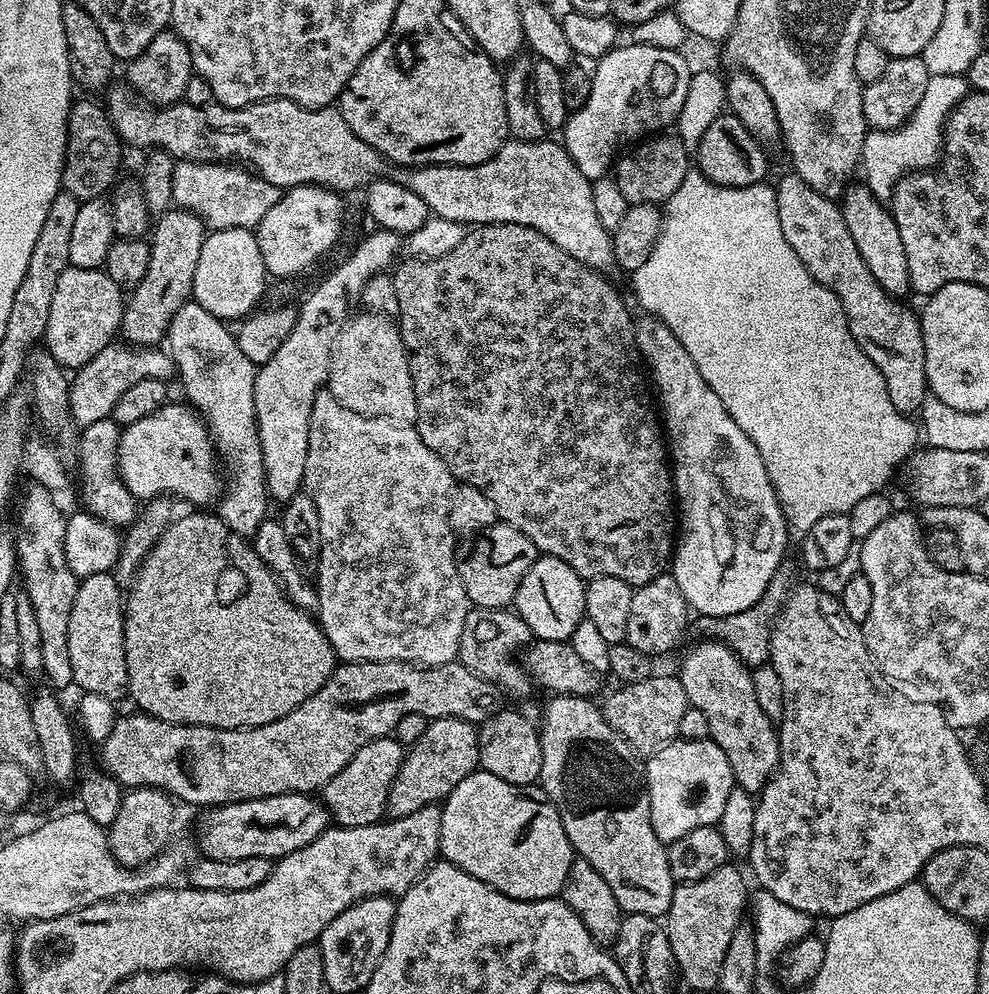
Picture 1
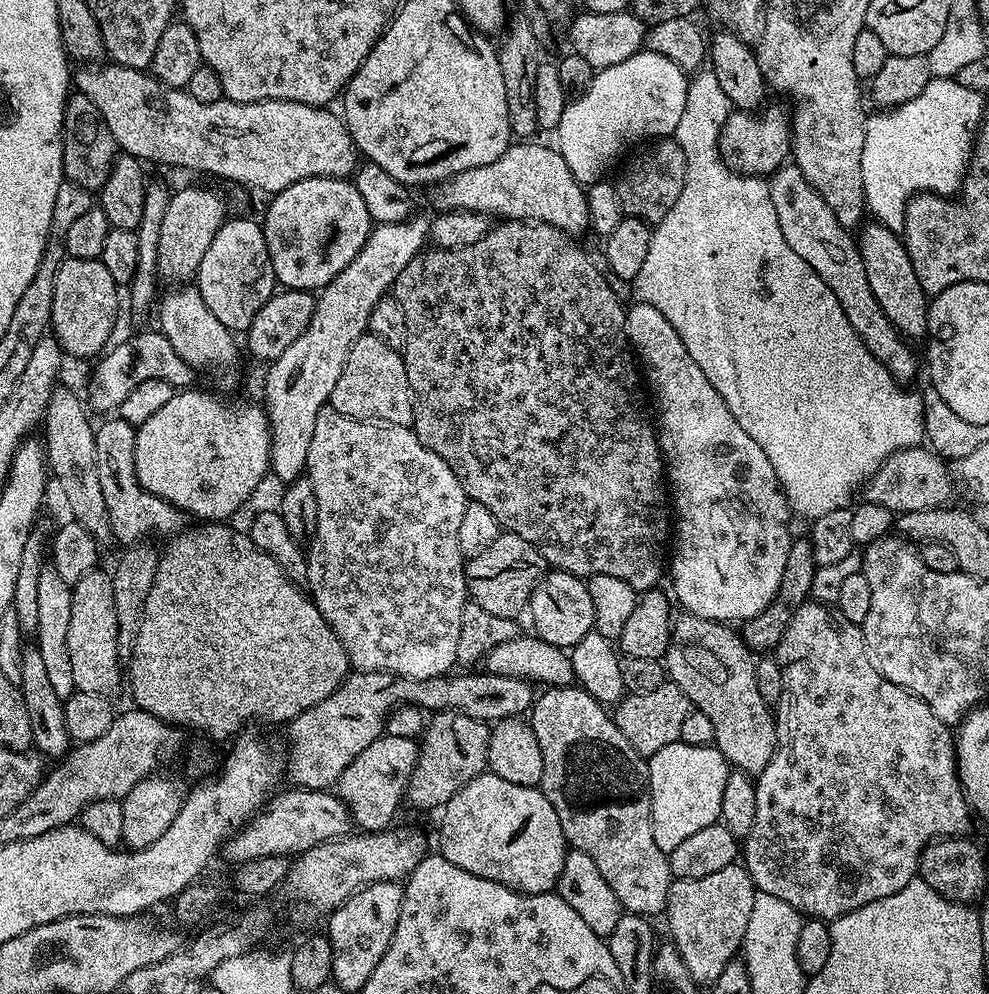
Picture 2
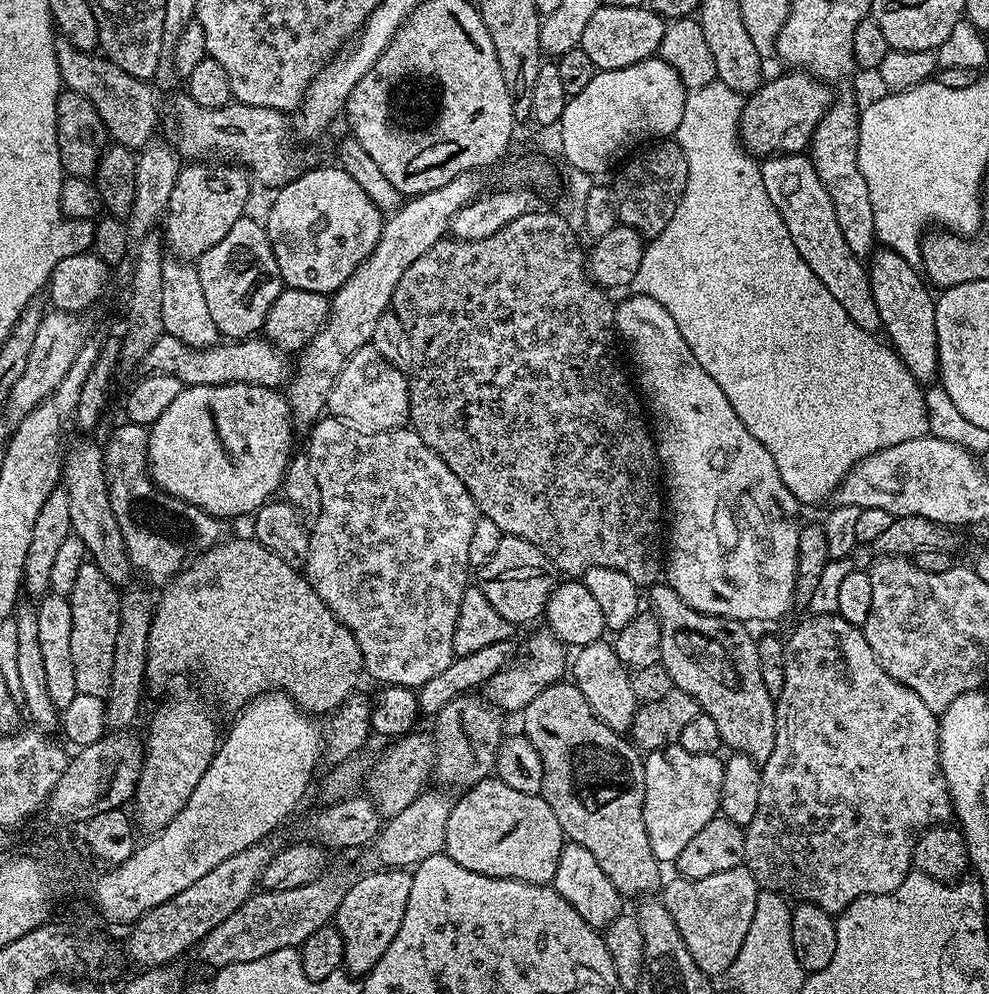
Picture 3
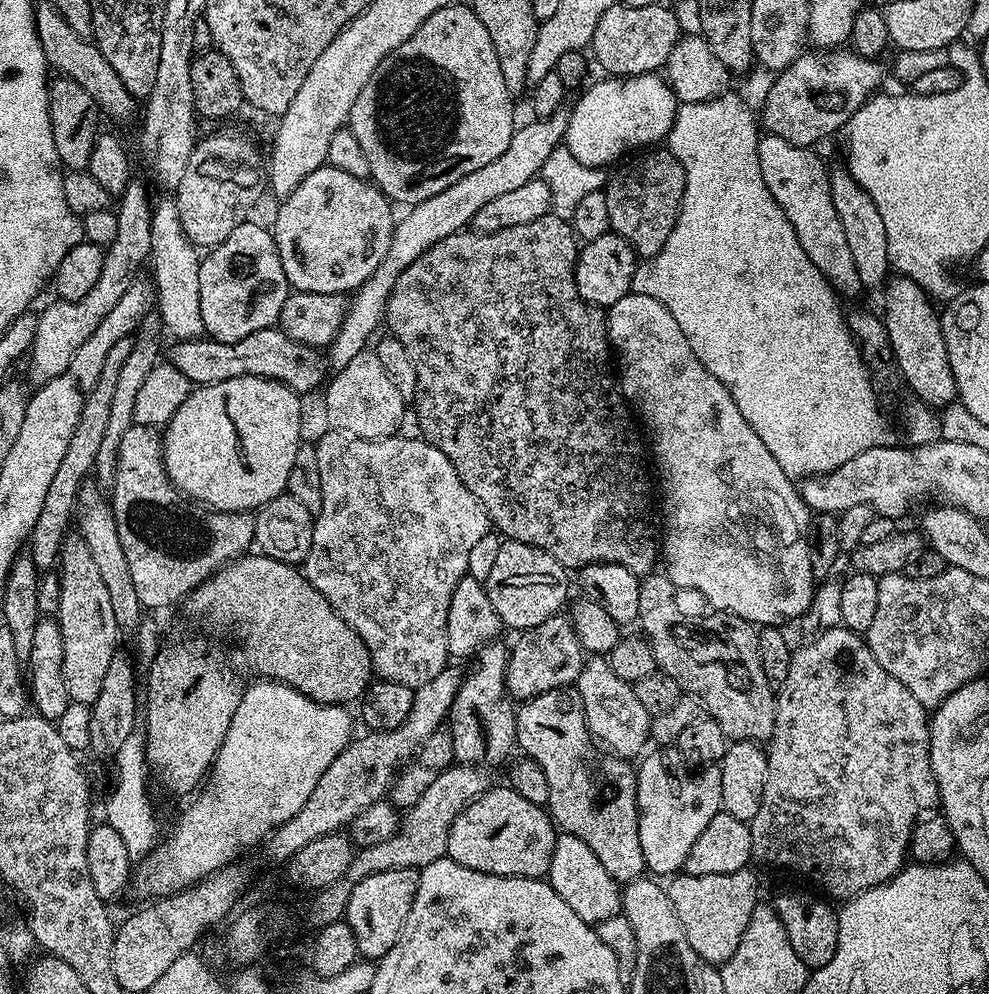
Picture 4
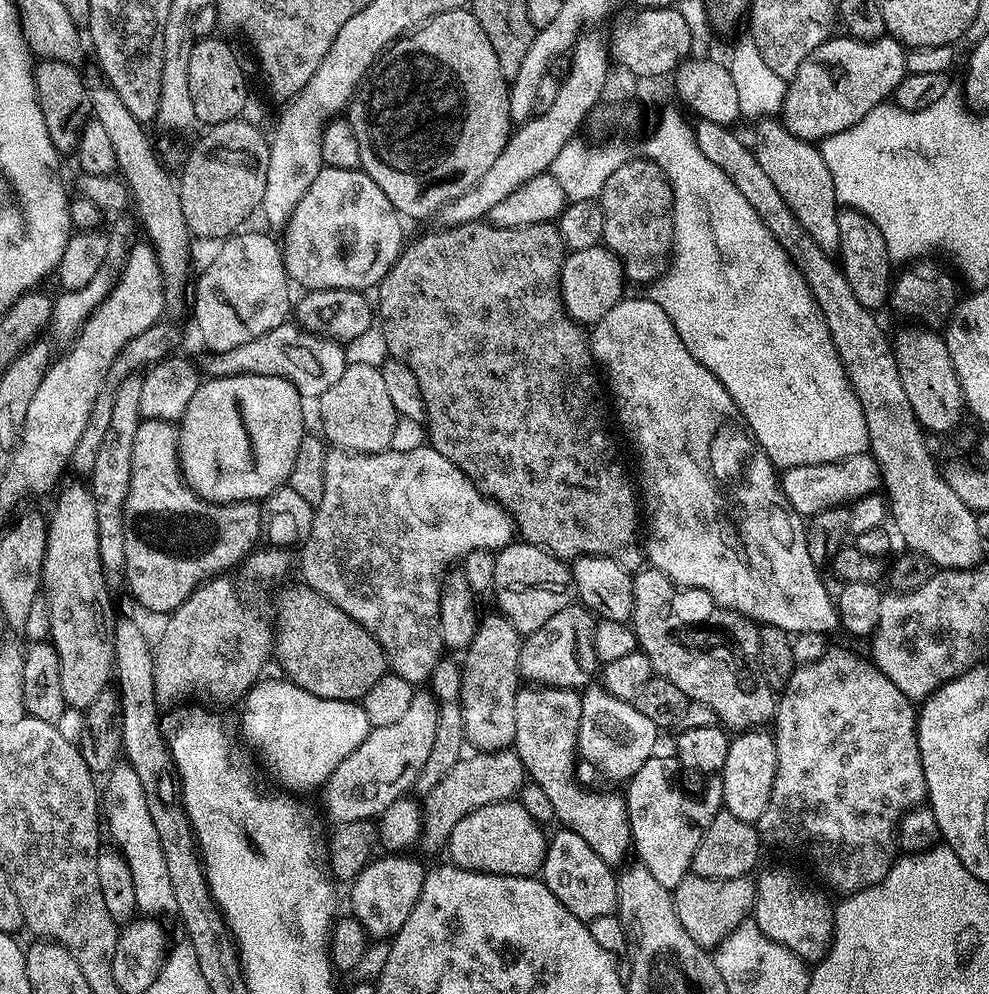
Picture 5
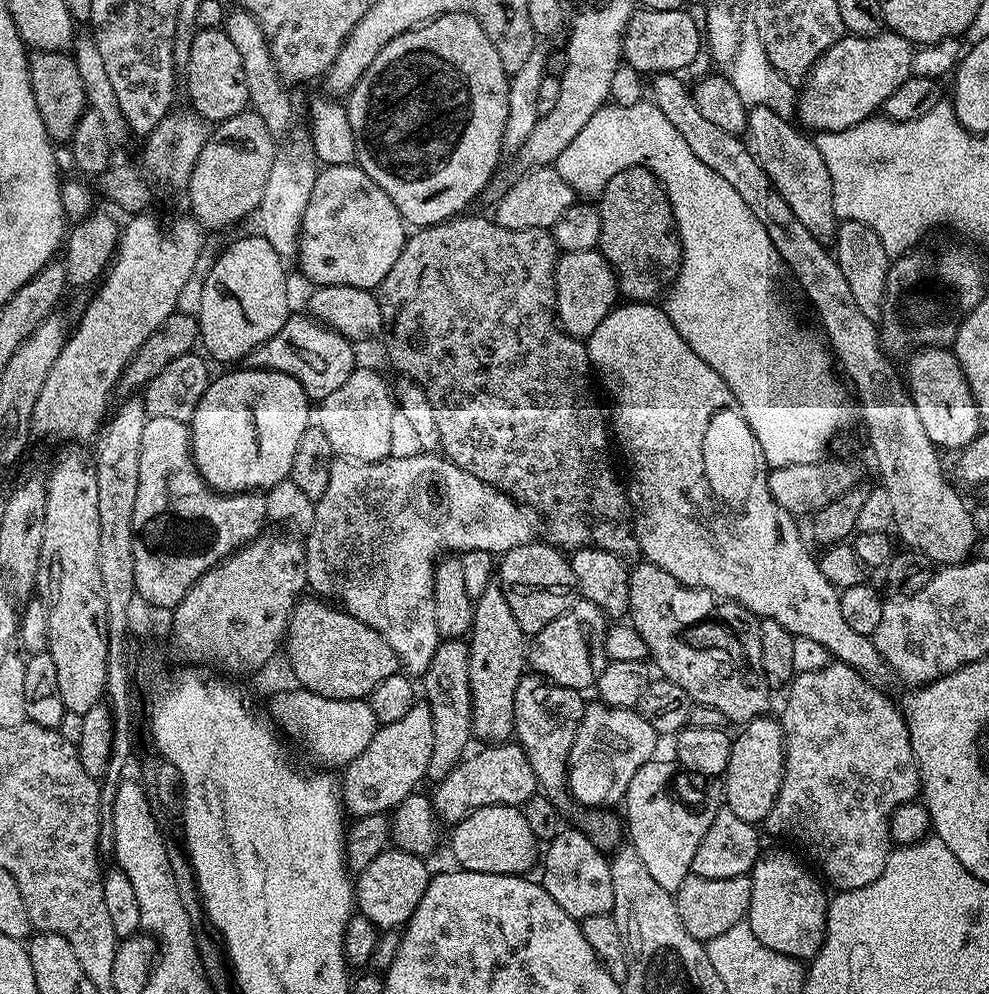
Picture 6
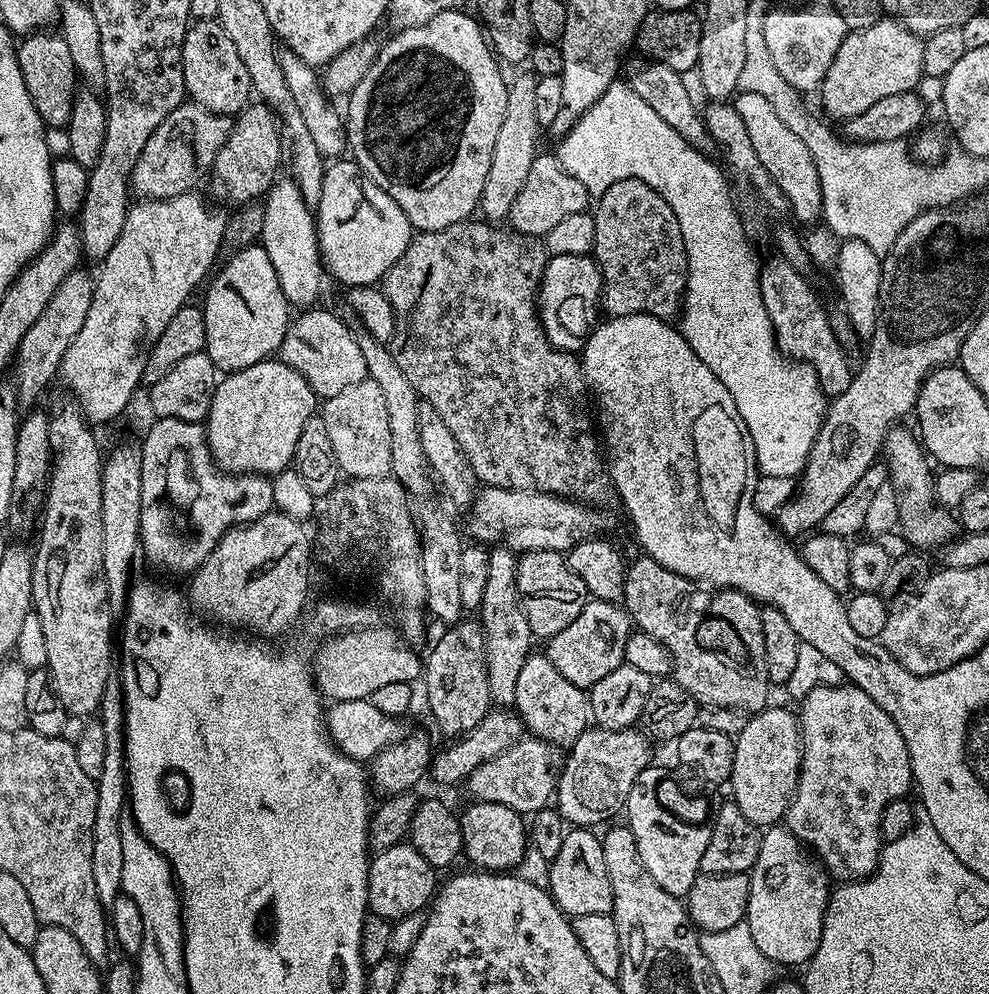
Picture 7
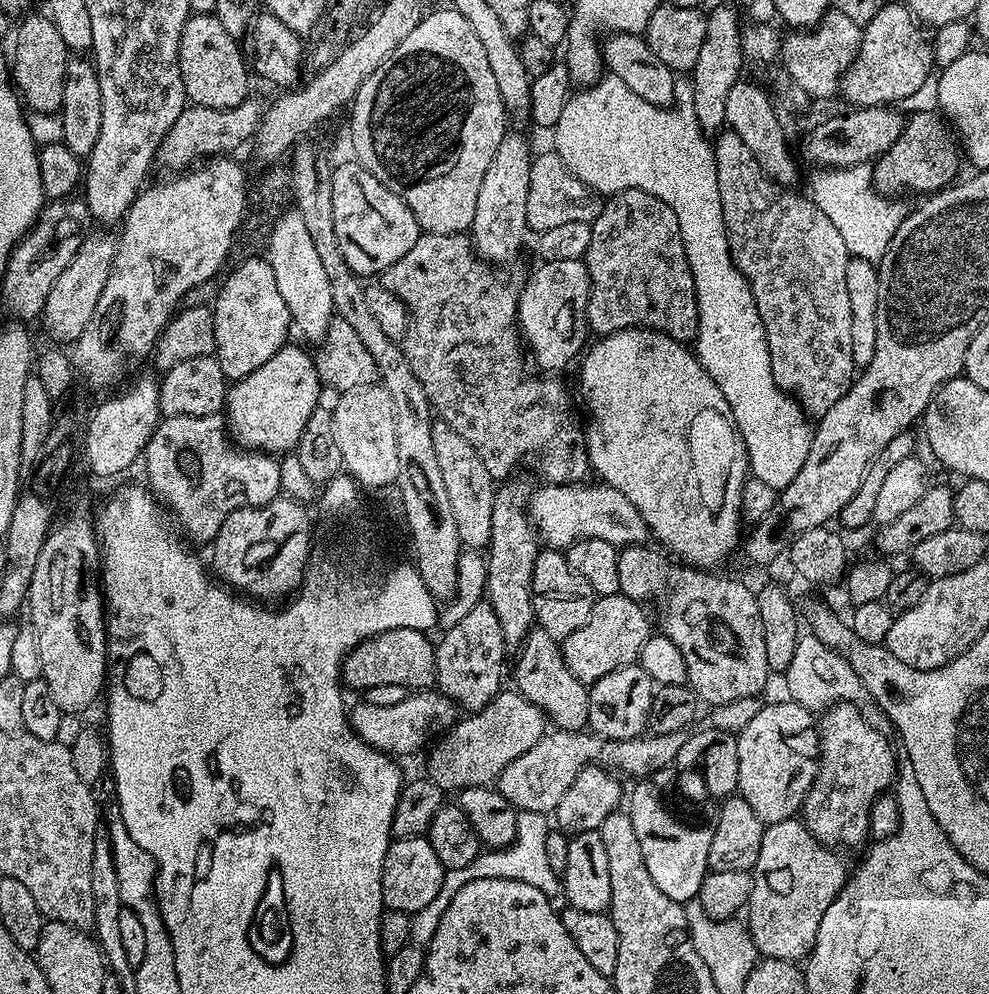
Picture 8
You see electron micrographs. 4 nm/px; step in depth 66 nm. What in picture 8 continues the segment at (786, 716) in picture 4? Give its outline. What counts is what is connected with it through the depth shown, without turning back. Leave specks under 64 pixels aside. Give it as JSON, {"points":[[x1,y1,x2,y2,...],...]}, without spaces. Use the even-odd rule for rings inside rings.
{"points":[[837,702,819,717,818,767,802,809,810,834,837,850,856,848,869,839,872,804,893,787,898,771,891,742,856,707,852,702]]}

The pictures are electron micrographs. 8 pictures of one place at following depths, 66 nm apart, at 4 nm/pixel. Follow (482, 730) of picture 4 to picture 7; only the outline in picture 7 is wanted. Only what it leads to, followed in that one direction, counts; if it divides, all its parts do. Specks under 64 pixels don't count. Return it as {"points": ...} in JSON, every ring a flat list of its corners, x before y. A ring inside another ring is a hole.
{"points":[[496,546,489,551,490,570,486,573,486,590,482,593,478,609,478,623,484,629,484,661,490,694,492,703,496,706,515,705,514,689,518,686,522,662,526,662,526,658,534,651,530,622,526,622,526,614,520,605,520,591,516,589,517,559,517,553,507,546]]}

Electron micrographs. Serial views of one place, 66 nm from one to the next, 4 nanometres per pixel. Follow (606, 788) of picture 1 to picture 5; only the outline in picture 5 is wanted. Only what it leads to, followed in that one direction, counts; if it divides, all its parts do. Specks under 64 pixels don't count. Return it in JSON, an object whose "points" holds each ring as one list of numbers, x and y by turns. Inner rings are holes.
{"points":[[524,686,516,694,514,706,514,751,516,757,524,764,525,773,531,783,540,784,553,806,553,814,567,831,582,834,582,838,594,849,594,854,602,858,602,862,613,866,625,863,628,852,633,851,632,831,628,821,628,801,616,792,591,792,576,781,576,764,578,765,578,730,580,729,580,697,579,691,571,688,545,688,543,686]]}

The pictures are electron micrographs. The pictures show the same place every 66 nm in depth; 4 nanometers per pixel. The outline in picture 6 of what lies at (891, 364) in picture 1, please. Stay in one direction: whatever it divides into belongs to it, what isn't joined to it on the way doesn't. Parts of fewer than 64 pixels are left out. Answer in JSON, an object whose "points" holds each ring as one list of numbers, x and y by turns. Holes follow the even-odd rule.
{"points":[[764,106,748,108,746,143,762,166,762,170,766,170,778,194,786,198,786,206,794,210,794,218,798,218,798,222,802,222,802,226,806,226,810,234,821,238,835,237,838,217,834,210,830,170,826,170,826,162,822,162,822,154,818,154,815,139,807,140,803,136,805,133,795,123,792,125,792,122,789,117,774,114,774,110]]}

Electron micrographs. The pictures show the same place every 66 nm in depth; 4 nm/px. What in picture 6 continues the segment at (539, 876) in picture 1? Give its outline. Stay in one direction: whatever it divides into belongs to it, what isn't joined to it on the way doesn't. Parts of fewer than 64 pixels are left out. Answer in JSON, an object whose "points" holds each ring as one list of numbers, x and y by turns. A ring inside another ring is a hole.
{"points":[[495,804,482,806,470,813,461,824,455,825,452,832,452,856,459,867,466,872,482,874,502,874,519,876,528,874,532,867,537,867,538,839,523,811,515,804]]}

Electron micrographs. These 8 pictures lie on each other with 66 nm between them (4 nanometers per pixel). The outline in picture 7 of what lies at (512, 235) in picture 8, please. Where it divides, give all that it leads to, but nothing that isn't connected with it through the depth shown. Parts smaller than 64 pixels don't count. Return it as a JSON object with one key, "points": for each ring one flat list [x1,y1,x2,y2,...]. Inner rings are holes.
{"points":[[525,70,516,81,513,79,509,83,506,118,502,118,502,127,499,128,498,138,494,142,494,158,490,158,490,174,486,174,486,186,482,186,480,195,479,211,485,221,507,221,510,206,514,206,514,198,518,198,518,190,522,190,522,182,526,182,530,166,538,155,536,143,540,140,542,125,538,122,534,98,536,81,537,77,531,71]]}

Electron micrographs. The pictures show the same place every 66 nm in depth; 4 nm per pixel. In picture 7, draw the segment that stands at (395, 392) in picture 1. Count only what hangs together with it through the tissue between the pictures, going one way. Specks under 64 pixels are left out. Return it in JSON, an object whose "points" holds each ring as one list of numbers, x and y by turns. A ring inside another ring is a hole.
{"points":[[366,379,355,386,346,386,342,394,327,397,322,415,330,442,334,442,334,458,341,473,352,478,378,478,391,473,390,414,386,414,386,398,378,382]]}

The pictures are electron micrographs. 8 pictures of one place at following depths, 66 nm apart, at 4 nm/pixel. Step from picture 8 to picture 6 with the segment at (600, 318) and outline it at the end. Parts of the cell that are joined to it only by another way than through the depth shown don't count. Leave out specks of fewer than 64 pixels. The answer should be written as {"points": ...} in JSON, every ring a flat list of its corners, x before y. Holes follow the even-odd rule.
{"points":[[643,166,622,170,600,191,598,207,602,218,598,250,616,271,619,295,628,302,655,301,676,279,682,263,680,234,660,179]]}

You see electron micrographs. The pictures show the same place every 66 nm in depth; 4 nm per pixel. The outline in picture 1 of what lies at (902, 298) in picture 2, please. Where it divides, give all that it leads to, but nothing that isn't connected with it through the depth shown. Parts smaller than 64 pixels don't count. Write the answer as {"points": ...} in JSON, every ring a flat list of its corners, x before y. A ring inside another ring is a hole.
{"points":[[852,182,845,188,839,206,842,218,846,222,846,230,850,230,850,238,854,238,854,246,858,246,862,262,866,262,866,270,874,274,878,286,882,286,882,290,897,298,909,295,910,276,906,266,906,246,902,246,902,234,898,234,898,222,894,222,892,213,885,203,868,189,867,184]]}

